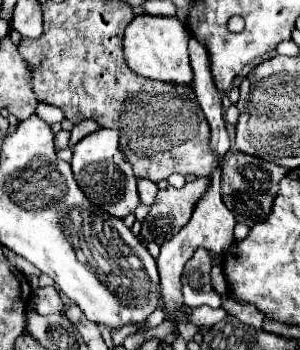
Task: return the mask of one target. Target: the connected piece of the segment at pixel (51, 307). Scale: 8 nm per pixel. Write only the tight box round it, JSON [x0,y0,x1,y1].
[31,287,63,315]

